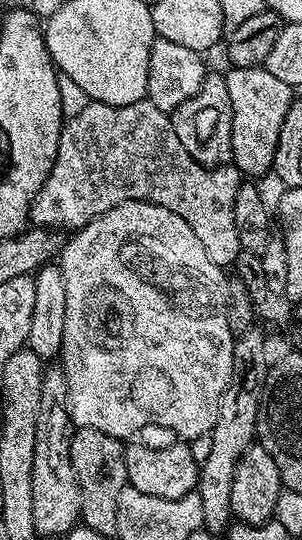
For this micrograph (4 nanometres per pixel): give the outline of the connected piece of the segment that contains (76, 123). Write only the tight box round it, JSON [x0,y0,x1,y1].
[29,99,243,267]

